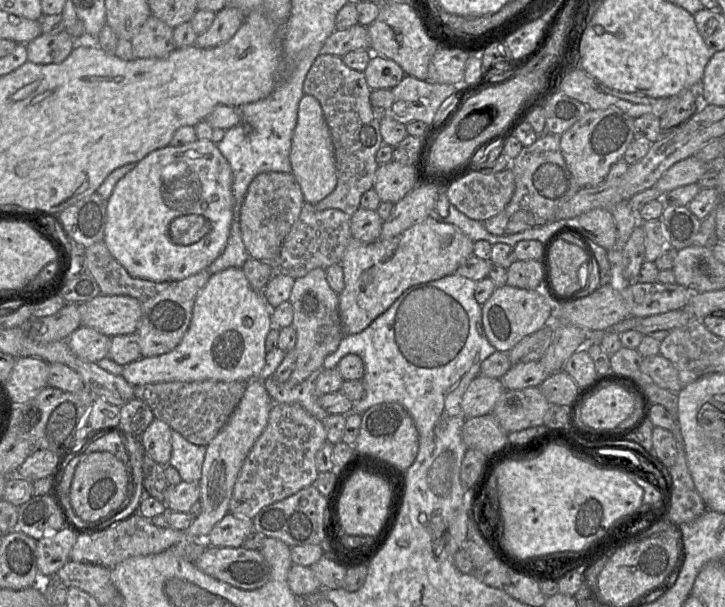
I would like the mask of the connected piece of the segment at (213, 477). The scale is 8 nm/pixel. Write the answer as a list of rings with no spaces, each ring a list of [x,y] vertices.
[[[259,379],[247,381],[245,392],[229,420],[207,446],[199,480],[201,511],[184,530],[187,541],[204,540],[212,528],[229,512],[230,499],[239,472],[255,441],[267,426],[273,404],[264,381]]]

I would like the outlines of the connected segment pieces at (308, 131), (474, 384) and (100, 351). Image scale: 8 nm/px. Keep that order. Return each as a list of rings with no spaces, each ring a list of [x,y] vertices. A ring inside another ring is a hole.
[[[304,94],[298,105],[290,162],[292,174],[301,187],[305,202],[315,205],[334,191],[337,176],[331,134],[319,101],[309,94]]]
[[[483,375],[475,377],[462,396],[461,408],[465,417],[473,418],[492,413],[505,390],[499,378]]]
[[[81,325],[66,339],[70,349],[82,359],[98,362],[108,356],[111,337]]]

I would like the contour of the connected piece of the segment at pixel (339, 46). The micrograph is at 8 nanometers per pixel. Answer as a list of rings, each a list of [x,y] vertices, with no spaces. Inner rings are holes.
[[[356,24],[345,30],[335,30],[324,42],[322,54],[343,57],[356,50],[370,50],[370,37],[367,27]]]

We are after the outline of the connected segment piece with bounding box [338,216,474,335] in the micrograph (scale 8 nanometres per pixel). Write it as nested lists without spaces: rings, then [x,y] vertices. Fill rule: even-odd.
[[[431,216],[391,239],[378,239],[371,243],[363,243],[352,237],[340,262],[345,286],[338,298],[339,315],[344,335],[362,332],[411,286],[454,274],[458,267],[473,254],[473,246],[474,242],[457,226],[439,222]]]

